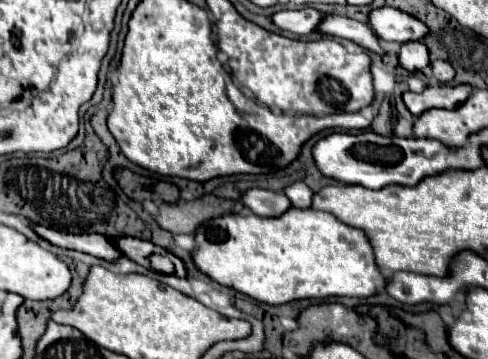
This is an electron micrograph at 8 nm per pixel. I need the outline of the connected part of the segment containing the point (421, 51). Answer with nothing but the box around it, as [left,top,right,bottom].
[400,42,430,72]

